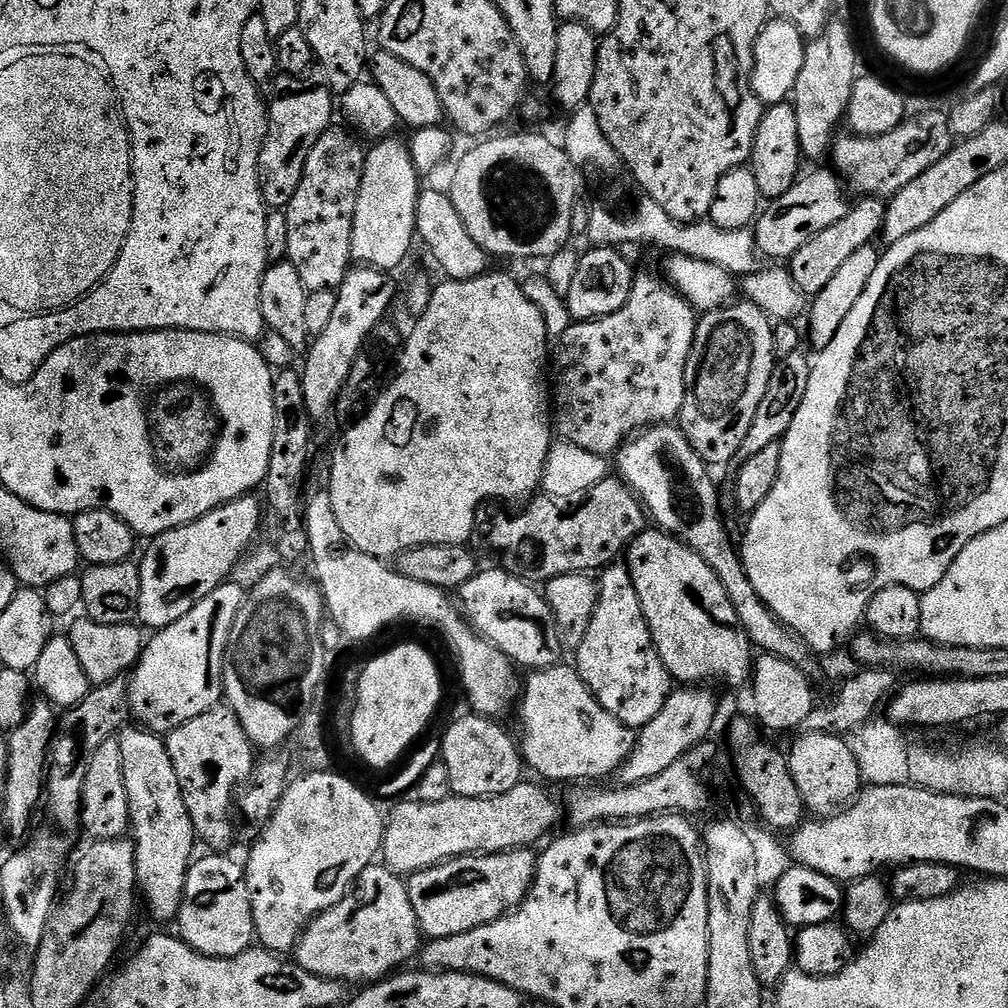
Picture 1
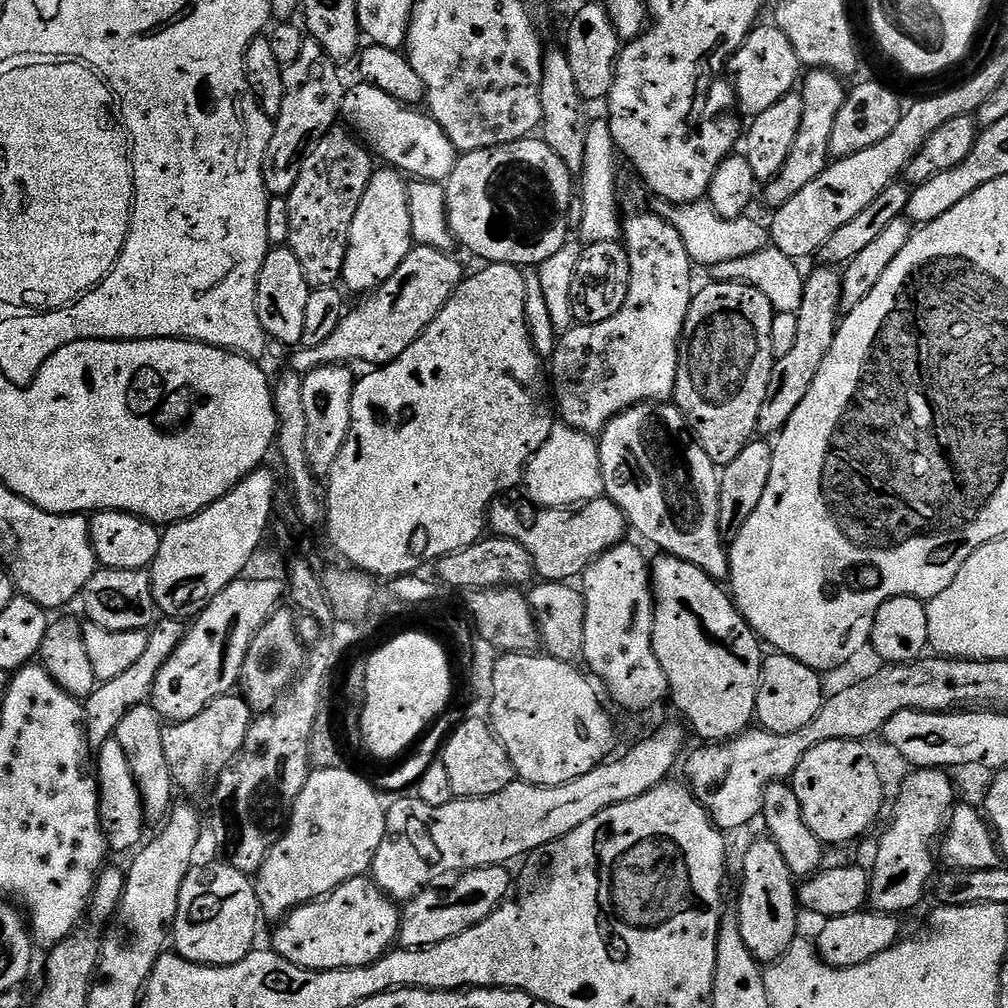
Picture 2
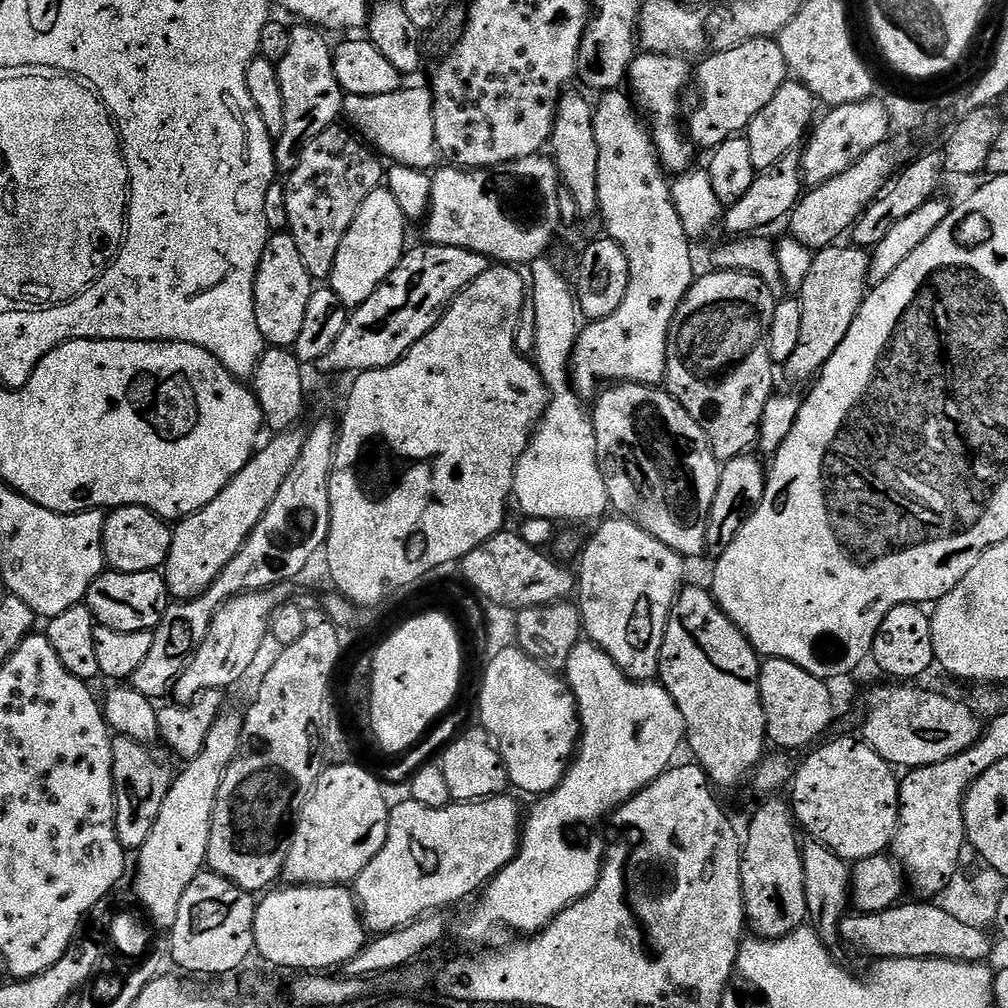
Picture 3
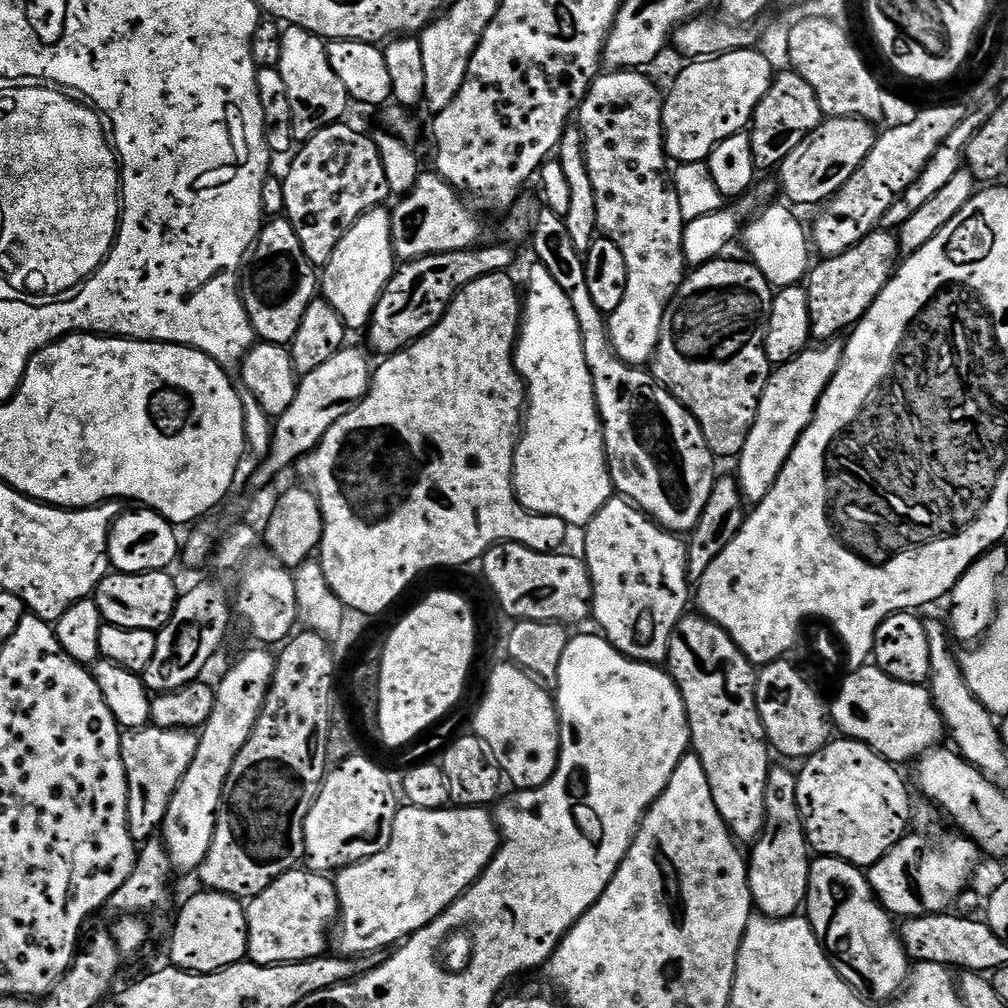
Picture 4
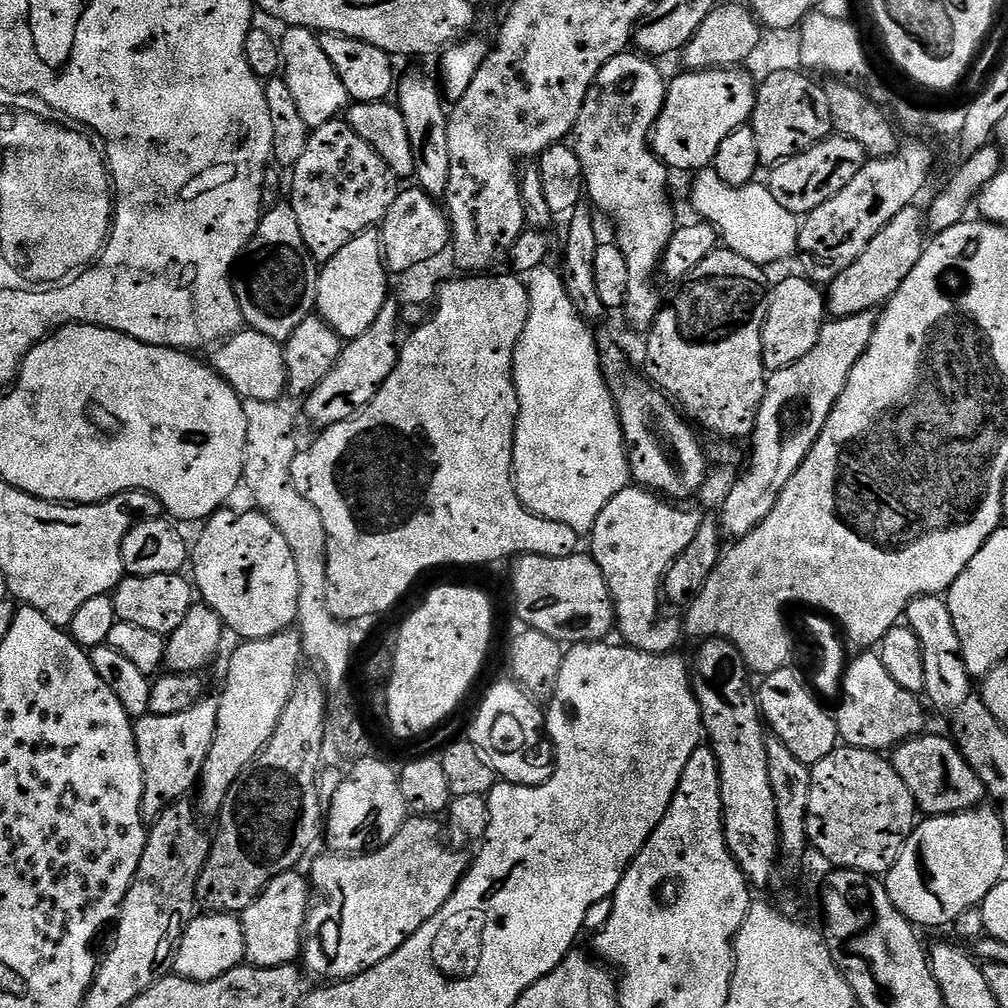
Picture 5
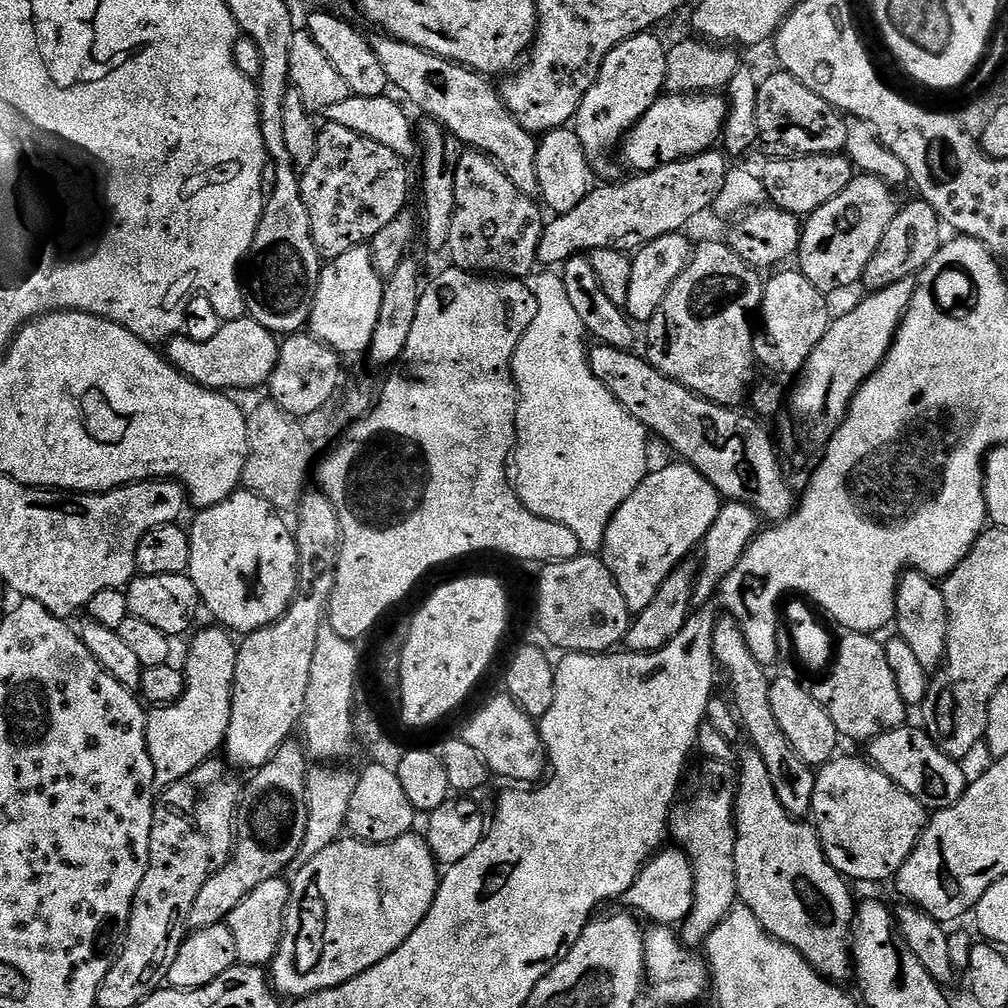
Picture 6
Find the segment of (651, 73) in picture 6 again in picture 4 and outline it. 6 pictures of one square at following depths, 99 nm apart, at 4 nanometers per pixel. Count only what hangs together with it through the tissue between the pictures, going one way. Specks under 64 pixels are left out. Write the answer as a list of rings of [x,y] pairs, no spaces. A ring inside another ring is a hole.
[[[605,71],[597,75],[596,79],[588,86],[588,93],[584,96],[578,109],[578,127],[584,139],[584,153],[586,154],[586,166],[590,170],[590,183],[594,185],[594,202],[598,206],[598,222],[596,223],[599,235],[603,239],[614,242],[618,250],[622,250],[622,258],[626,258],[626,298],[618,305],[618,310],[614,310],[607,317],[608,338],[612,343],[612,349],[622,358],[626,364],[633,366],[644,366],[651,361],[656,354],[656,347],[660,341],[660,331],[664,321],[664,311],[668,308],[680,287],[684,284],[686,275],[686,265],[684,262],[684,251],[682,250],[682,238],[684,237],[685,218],[684,211],[680,205],[680,199],[676,193],[676,186],[673,177],[668,176],[670,161],[664,151],[664,102],[662,92],[656,89],[656,84],[643,71]]]

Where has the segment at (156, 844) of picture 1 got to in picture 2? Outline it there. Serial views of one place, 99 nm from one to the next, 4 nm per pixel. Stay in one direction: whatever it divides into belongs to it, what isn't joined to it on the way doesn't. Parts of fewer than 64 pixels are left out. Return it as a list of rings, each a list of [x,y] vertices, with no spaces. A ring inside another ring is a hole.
[[[151,703],[139,704],[118,722],[118,730],[114,739],[122,742],[122,750],[126,750],[126,758],[130,762],[130,770],[136,779],[138,790],[142,794],[144,814],[149,821],[163,821],[174,807],[172,792],[174,781],[170,774],[170,766],[166,766],[166,750],[162,750],[162,717],[152,709]]]

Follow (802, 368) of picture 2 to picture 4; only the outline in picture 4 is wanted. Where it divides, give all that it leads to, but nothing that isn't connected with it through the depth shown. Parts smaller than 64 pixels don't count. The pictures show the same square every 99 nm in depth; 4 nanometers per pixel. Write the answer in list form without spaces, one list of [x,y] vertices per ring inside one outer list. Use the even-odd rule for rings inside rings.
[[[877,230],[871,232],[866,238],[862,238],[862,242],[858,242],[850,250],[846,250],[837,256],[821,259],[819,261],[821,264],[817,268],[815,265],[806,277],[808,301],[810,302],[810,322],[812,323],[812,340],[816,342],[835,340],[841,334],[855,328],[858,321],[866,314],[866,310],[870,310],[874,298],[878,298],[881,290],[888,285],[892,273],[898,267],[901,256],[897,233],[892,230]]]

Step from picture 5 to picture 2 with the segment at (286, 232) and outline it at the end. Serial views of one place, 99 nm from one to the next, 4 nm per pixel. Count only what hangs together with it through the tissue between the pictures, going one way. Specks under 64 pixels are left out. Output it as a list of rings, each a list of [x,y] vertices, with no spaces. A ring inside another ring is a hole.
[[[273,247],[258,274],[256,309],[258,322],[262,322],[264,333],[275,343],[277,340],[280,344],[292,344],[291,346],[300,344],[309,291],[306,274],[302,274],[302,265],[298,263],[298,258],[294,258],[291,248]]]

